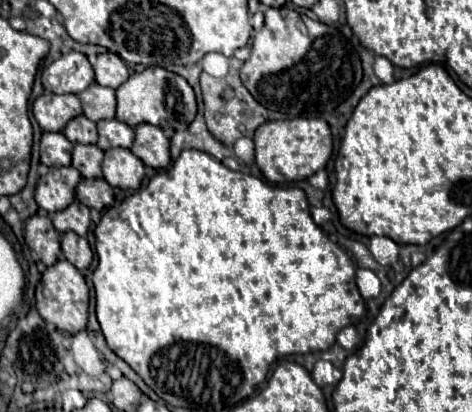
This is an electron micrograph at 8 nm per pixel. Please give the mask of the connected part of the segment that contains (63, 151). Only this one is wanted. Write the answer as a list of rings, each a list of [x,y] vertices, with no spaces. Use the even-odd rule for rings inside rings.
[[[43,132],[41,162],[45,166],[69,166],[73,144],[61,132]]]

